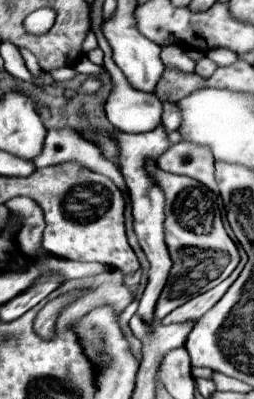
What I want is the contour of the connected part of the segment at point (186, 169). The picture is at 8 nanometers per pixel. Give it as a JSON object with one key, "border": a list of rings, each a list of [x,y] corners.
{"border":[[[179,142],[173,144],[161,158],[159,168],[173,174],[185,174],[189,178],[195,178],[209,186],[213,192],[217,192],[215,182],[215,158],[211,158],[211,152],[205,146],[195,146],[195,142]]]}

